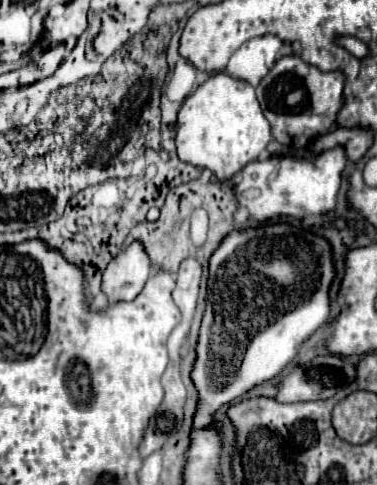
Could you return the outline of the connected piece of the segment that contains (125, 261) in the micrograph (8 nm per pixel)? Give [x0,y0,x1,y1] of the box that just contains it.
[103,241,151,301]

